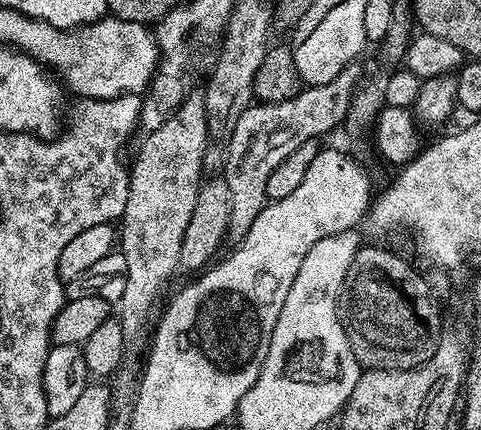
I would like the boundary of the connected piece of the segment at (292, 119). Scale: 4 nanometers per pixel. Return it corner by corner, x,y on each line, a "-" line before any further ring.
355,64
346,66
333,80
329,80
329,84
307,86
289,100
253,104
248,110
241,112
241,116
237,116
237,128
233,128
225,143
227,159
221,170
231,193
227,238
232,243
242,241
257,214
269,202
267,184
269,176
273,176
273,168
277,168
277,164
281,164
281,160
285,160
289,152
301,148
305,140
322,139
323,134
338,126
340,129
346,123
351,97
361,81
357,67

